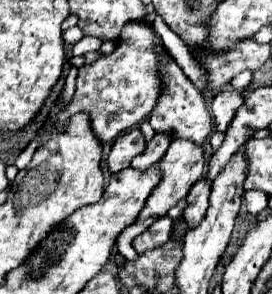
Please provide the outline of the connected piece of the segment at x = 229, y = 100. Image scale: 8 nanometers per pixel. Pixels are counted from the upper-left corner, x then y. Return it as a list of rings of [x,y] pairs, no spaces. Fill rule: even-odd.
[[[219,90],[213,96],[211,102],[211,112],[213,112],[213,120],[215,120],[215,128],[225,132],[229,126],[229,120],[233,118],[233,112],[241,106],[243,96],[239,96],[233,90]]]

